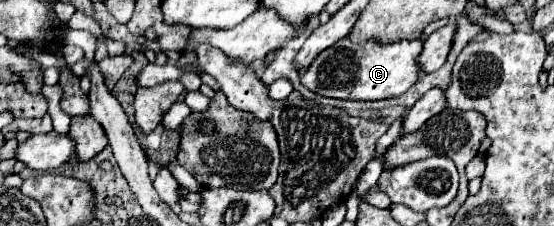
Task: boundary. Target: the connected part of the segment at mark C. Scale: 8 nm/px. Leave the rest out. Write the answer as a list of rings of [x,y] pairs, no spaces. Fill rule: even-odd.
[[[345,37],[315,57],[311,67],[301,75],[301,83],[313,93],[333,99],[379,101],[399,97],[419,79],[421,71],[417,65],[417,57],[421,49],[421,39],[397,41],[389,45],[367,41],[363,43],[363,49],[351,49],[351,41]]]

